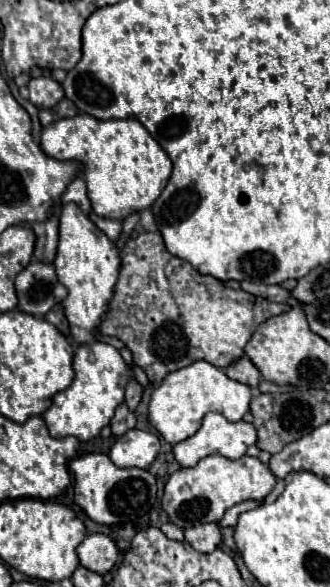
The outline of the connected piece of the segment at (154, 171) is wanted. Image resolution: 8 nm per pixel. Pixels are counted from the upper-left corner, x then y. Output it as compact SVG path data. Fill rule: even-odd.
M77 114L73 118L51 122L43 128L41 150L55 160L81 162L85 166L83 178L87 182L93 212L111 220L123 220L131 212L149 208L171 176L169 156L145 126L133 118L97 120L89 114Z

